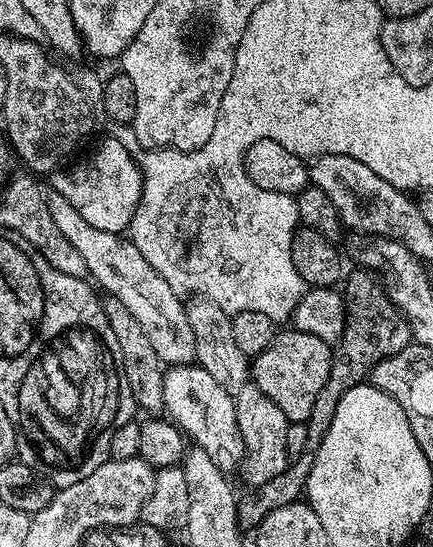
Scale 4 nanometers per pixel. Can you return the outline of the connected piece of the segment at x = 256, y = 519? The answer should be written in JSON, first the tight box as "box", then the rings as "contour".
{"box":[238,269,412,529],"contour":[[[362,269],[355,272],[355,275],[351,279],[349,276],[344,283],[346,324],[344,333],[339,337],[332,351],[328,381],[324,381],[324,389],[316,393],[312,413],[305,422],[308,429],[306,452],[287,465],[284,473],[272,477],[272,481],[264,481],[264,485],[247,490],[247,495],[238,499],[238,525],[243,529],[249,527],[257,529],[264,521],[264,517],[272,513],[272,509],[280,509],[280,505],[299,502],[314,464],[314,455],[324,441],[324,433],[328,433],[328,425],[332,425],[332,417],[336,417],[336,405],[340,405],[340,397],[344,397],[348,389],[363,386],[376,364],[384,361],[384,357],[392,353],[400,353],[400,349],[404,349],[412,341],[408,321],[388,297],[388,293],[377,278]]]}

